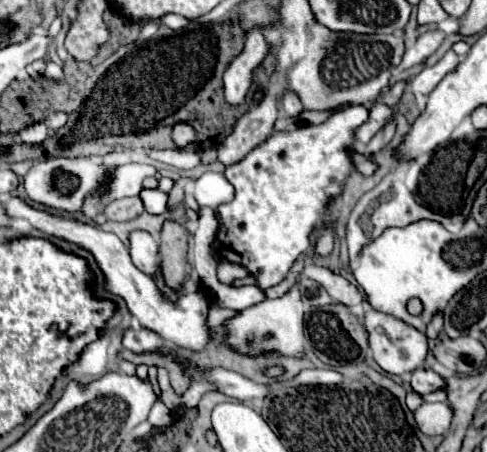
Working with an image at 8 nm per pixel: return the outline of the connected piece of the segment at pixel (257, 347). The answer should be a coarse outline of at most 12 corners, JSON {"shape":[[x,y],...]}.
{"shape":[[297,287],[225,321],[247,355],[303,355]]}

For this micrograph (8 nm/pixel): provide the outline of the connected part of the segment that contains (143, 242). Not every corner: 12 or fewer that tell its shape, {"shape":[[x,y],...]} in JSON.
{"shape":[[147,231],[131,233],[131,259],[145,275],[159,271],[159,245]]}

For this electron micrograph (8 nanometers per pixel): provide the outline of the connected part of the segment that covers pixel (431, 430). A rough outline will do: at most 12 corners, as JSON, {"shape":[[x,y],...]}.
{"shape":[[423,403],[415,411],[421,433],[445,435],[453,409]]}

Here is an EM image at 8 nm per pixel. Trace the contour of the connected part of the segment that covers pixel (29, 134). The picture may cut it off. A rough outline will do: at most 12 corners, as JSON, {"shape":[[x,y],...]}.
{"shape":[[33,123],[19,133],[23,143],[39,145],[47,139],[45,123]]}

